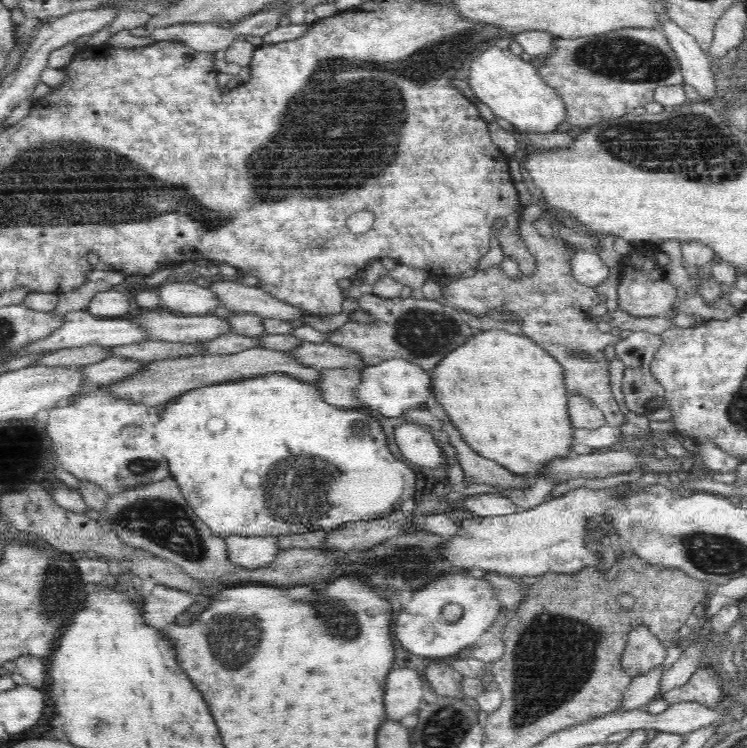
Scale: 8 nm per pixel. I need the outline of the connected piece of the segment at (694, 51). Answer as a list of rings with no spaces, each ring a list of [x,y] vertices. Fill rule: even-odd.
[[[672,20],[663,21],[657,27],[666,33],[672,51],[678,57],[685,84],[693,86],[700,98],[711,99],[716,94],[716,80],[710,69],[710,61],[688,33],[680,29]]]

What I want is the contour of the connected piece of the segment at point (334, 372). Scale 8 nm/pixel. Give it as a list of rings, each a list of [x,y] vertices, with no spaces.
[[[358,367],[356,368],[332,368],[327,370],[320,370],[322,376],[320,380],[312,382],[320,389],[323,390],[324,401],[328,401],[332,406],[337,406],[344,409],[358,409],[364,408],[358,397],[354,394],[354,388],[362,382],[362,371]]]

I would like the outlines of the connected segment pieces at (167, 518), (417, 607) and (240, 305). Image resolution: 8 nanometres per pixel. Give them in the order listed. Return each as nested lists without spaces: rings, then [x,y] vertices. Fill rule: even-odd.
[[[174,477],[145,485],[109,496],[97,523],[113,532],[126,546],[173,562],[195,579],[216,579],[244,569],[230,562],[225,539],[215,535],[186,504]]]
[[[454,569],[432,578],[432,581],[424,582],[424,585],[412,593],[410,601],[404,605],[404,610],[396,620],[396,636],[400,644],[412,654],[440,660],[480,640],[482,634],[488,630],[488,626],[496,620],[500,610],[502,604],[498,599],[498,592],[490,582],[484,580],[482,576],[474,576],[472,572]],[[450,603],[460,604],[463,609],[462,616],[457,622],[442,622],[440,612]]]
[[[215,279],[208,289],[216,292],[219,305],[236,313],[254,313],[266,319],[293,320],[305,316],[304,310],[272,297],[260,286],[246,286],[234,279]]]

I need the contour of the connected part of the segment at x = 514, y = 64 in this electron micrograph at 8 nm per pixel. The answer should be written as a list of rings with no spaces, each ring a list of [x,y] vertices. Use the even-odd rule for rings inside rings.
[[[488,46],[469,63],[467,82],[481,102],[487,104],[496,117],[504,118],[519,132],[552,134],[566,118],[566,105],[554,87],[548,85],[536,70],[536,64],[524,61],[509,49]]]

